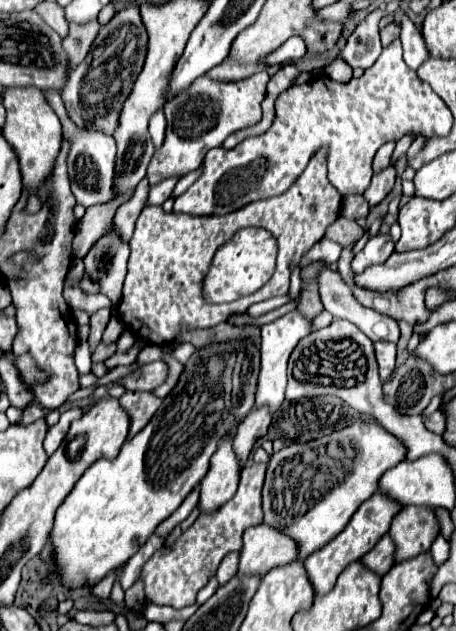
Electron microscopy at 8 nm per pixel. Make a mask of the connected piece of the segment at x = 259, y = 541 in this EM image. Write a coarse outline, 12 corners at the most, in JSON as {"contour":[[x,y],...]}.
{"contour":[[269,524],[243,534],[237,576],[261,574],[297,558],[293,538]]}

